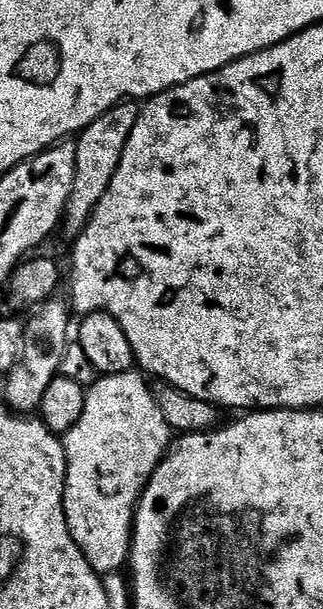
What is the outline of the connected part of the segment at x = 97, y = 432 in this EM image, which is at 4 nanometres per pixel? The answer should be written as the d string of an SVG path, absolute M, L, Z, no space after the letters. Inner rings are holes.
M135 369L96 378L95 382L86 388L85 413L81 413L81 421L77 421L77 425L73 425L73 429L69 429L69 433L62 436L63 448L67 454L67 480L63 494L65 521L85 561L89 561L91 568L103 577L122 572L128 566L139 496L146 489L147 482L151 480L153 473L159 468L159 462L168 454L173 443L169 421L165 421L157 405L152 384L147 384L146 381L148 382Z

